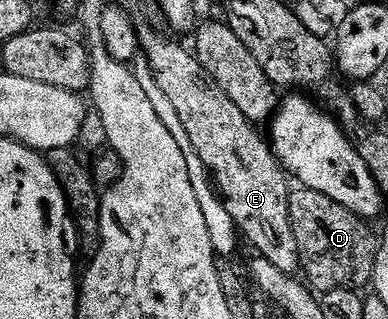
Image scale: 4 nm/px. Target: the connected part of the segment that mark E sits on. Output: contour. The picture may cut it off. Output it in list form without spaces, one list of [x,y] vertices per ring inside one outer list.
[[[144,22],[138,24],[138,43],[141,55],[154,71],[156,86],[160,86],[168,102],[172,102],[188,133],[188,142],[192,142],[192,150],[200,154],[200,162],[204,162],[245,243],[247,240],[255,248],[253,251],[272,262],[272,266],[297,273],[300,268],[298,247],[290,217],[292,184],[278,155],[270,147],[269,139],[263,133],[261,136],[251,120],[240,114],[240,106],[216,86],[216,78],[204,70],[197,55],[187,45],[186,49]]]

